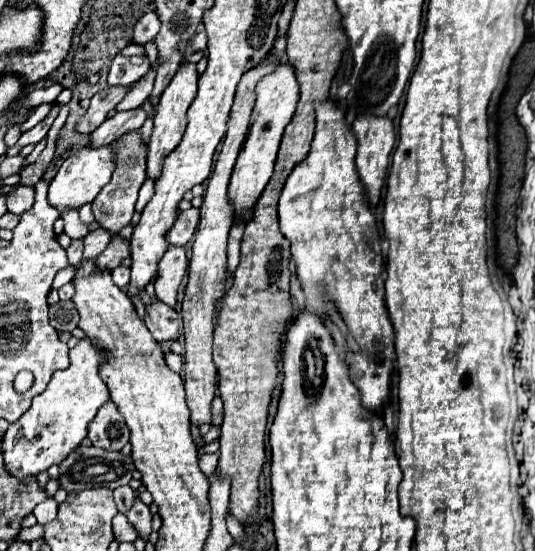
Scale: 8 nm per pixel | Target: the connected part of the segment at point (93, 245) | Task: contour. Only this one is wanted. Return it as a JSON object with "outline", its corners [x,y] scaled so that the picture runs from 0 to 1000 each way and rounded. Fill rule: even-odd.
{"outline":[[[176,412],[164,426],[161,426],[161,434],[157,434],[157,466],[153,466],[153,474],[164,466],[172,466],[172,470],[179,470],[198,448],[202,448],[202,441],[206,441],[206,423],[198,419],[198,416],[187,416],[187,412]]]}

